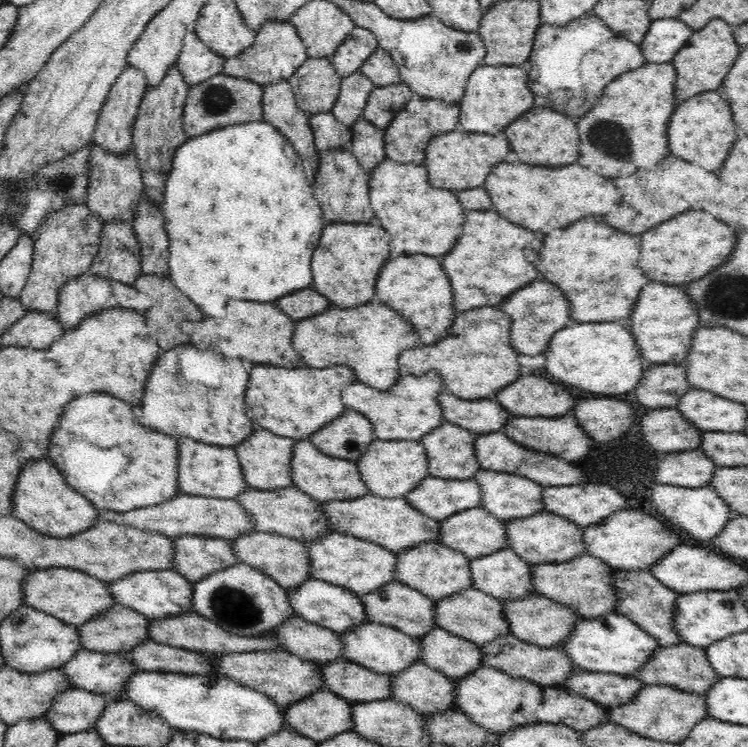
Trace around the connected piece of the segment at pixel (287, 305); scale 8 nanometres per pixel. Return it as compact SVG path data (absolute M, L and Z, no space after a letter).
M313 285L290 292L278 298L274 304L293 320L310 317L331 306L331 302L322 296Z

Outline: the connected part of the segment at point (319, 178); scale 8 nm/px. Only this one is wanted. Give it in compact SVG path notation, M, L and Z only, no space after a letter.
M340 149L319 151L319 168L311 189L326 222L369 223L376 220L370 203L369 173L362 168L351 151Z

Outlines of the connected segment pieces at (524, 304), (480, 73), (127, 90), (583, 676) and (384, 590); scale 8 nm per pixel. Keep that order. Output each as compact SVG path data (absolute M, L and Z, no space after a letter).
M540 278L511 292L509 297L506 297L498 306L511 320L509 342L511 347L519 354L527 354L528 356L543 354L549 345L550 338L558 330L562 330L562 327L572 324L568 314L570 308L568 308L566 300L567 298L555 284Z
M480 65L467 82L466 92L459 104L459 126L455 131L466 133L502 134L516 118L534 105L534 94L528 87L526 66Z
M127 65L115 81L106 103L102 106L93 133L93 143L102 146L106 151L118 153L118 155L123 155L128 149L132 148L134 124L147 86L148 82L144 74L138 68Z
M581 670L572 672L562 688L582 698L593 700L599 706L613 707L628 702L647 684L622 674Z
M388 582L378 590L370 591L360 597L368 621L391 626L411 637L421 637L436 628L436 602L414 589L398 582Z

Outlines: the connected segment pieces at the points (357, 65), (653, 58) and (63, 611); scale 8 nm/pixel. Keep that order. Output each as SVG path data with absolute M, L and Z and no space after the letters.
M356 25L334 51L332 62L336 73L344 78L361 70L362 63L378 48L374 33Z
M678 18L653 20L638 45L648 63L670 63L678 50L686 44L692 31Z
M50 568L32 571L22 582L21 591L24 605L48 614L58 621L79 627L83 622L106 614L116 606L116 598L111 595L107 582L102 582L88 574L68 568Z

